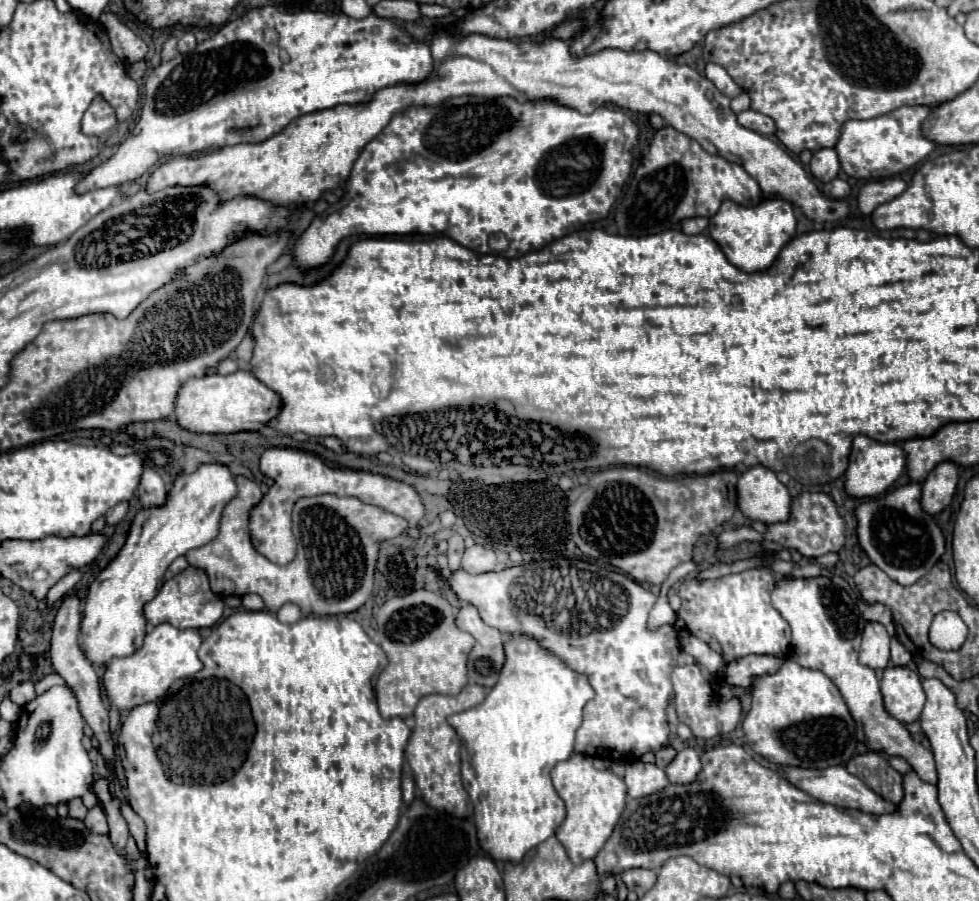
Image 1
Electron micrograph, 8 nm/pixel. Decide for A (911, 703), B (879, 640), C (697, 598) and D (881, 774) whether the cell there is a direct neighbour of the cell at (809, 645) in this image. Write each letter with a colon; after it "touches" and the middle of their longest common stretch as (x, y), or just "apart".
A: touches (884, 704)
B: touches (859, 649)
C: touches (781, 616)
D: touches (873, 750)

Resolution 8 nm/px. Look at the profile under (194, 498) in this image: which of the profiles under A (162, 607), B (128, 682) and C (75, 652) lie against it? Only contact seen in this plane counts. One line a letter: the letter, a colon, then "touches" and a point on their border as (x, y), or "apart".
A: touches (148, 602)
B: touches (134, 652)
C: touches (79, 638)

